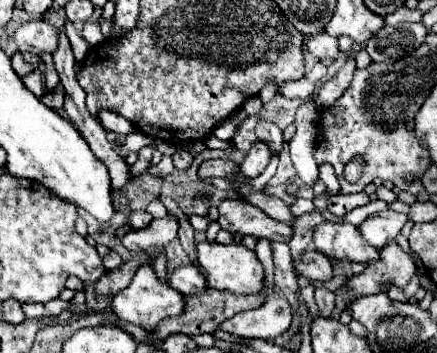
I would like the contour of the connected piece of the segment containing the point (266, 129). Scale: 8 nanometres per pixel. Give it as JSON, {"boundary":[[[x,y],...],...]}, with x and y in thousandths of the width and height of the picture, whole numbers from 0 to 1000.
{"boundary":[[[593,331],[584,377],[588,377],[588,388],[597,399],[616,405],[616,416],[625,422],[625,433],[643,428],[643,416],[648,416],[648,371],[629,348],[616,348],[616,343],[606,343],[606,337]]]}

